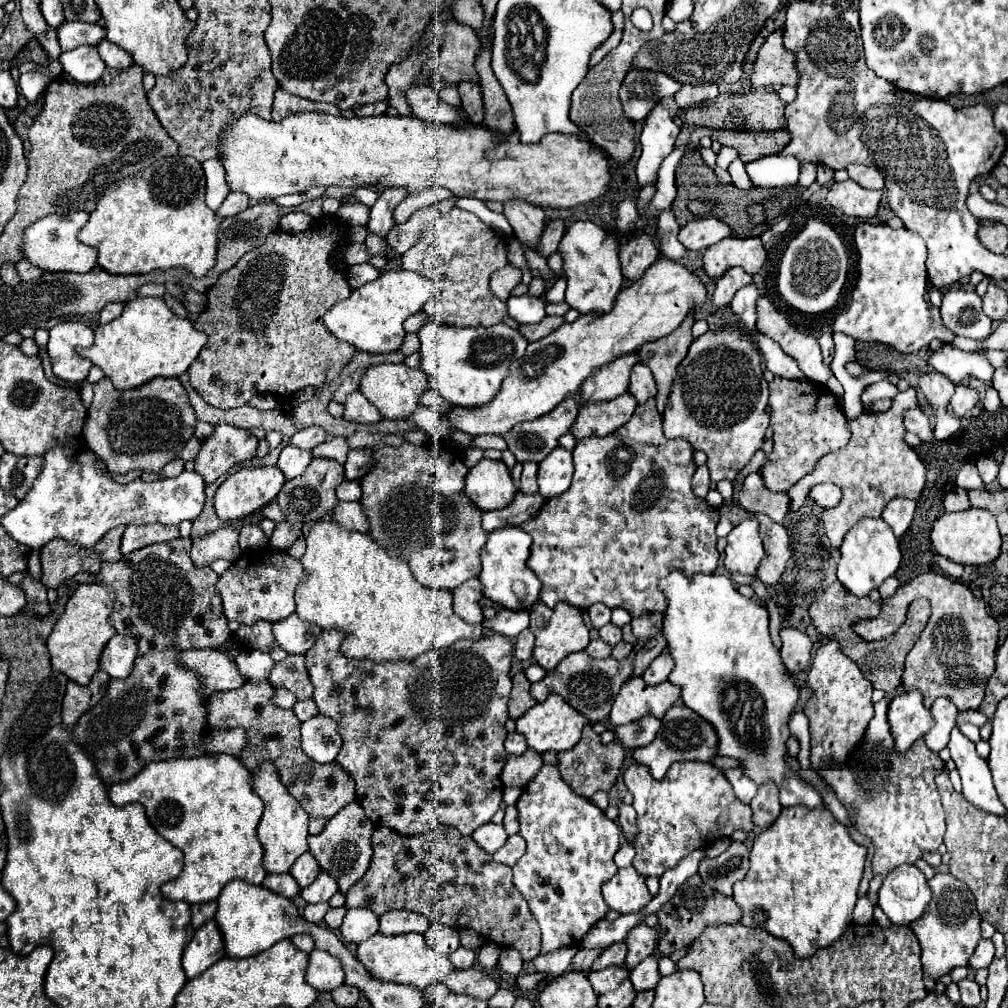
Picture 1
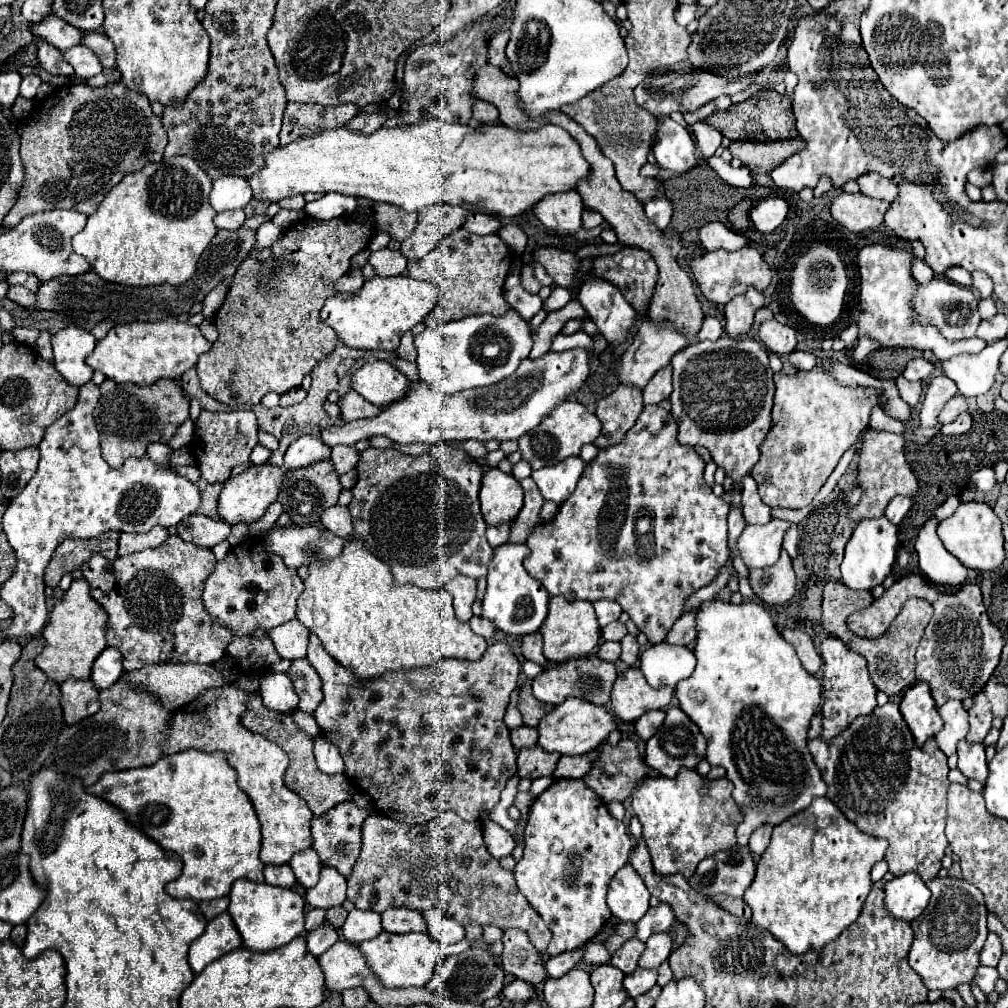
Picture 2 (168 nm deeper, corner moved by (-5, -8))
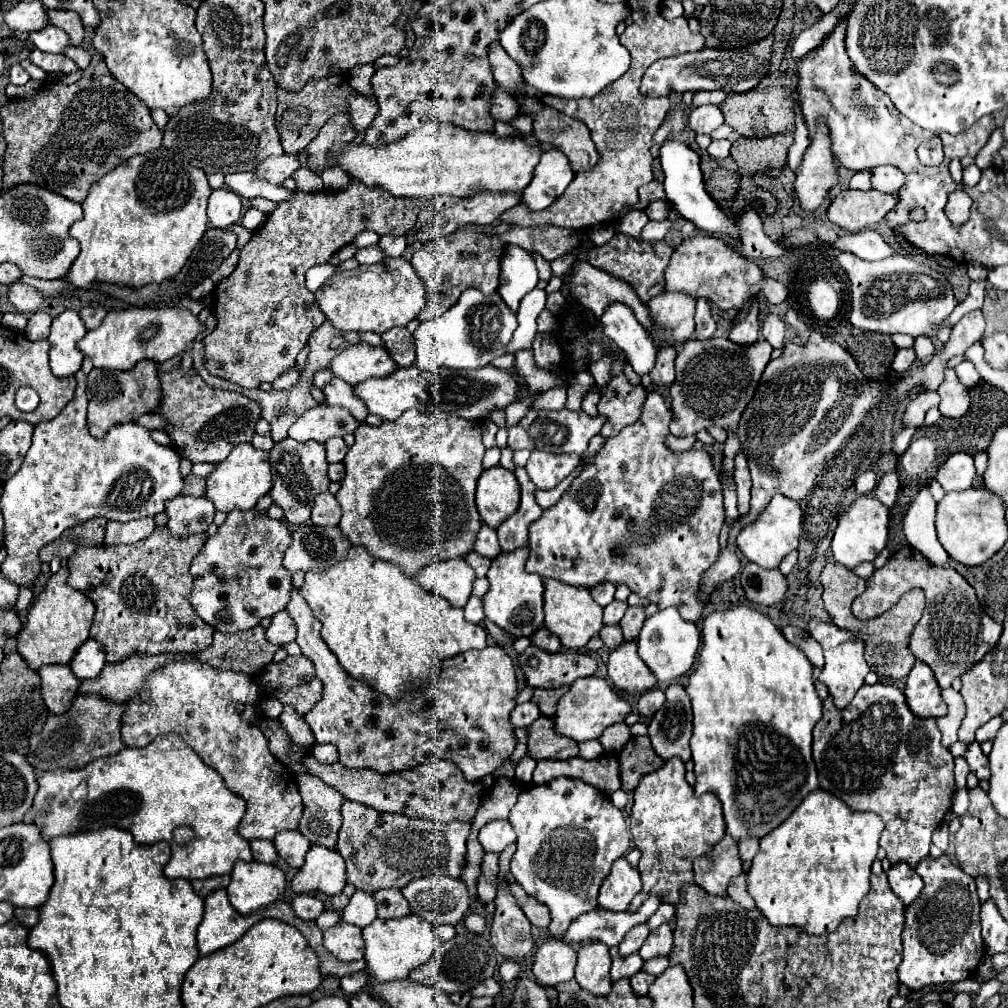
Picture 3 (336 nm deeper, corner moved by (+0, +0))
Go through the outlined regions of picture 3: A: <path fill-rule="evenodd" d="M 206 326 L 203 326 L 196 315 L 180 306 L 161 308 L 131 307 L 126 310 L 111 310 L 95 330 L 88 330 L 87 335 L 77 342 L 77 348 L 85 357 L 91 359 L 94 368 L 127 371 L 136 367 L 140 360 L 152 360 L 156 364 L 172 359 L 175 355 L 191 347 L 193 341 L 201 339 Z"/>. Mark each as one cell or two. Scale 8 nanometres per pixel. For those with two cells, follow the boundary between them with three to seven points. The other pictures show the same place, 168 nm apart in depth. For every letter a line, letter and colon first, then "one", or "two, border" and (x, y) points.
A: one

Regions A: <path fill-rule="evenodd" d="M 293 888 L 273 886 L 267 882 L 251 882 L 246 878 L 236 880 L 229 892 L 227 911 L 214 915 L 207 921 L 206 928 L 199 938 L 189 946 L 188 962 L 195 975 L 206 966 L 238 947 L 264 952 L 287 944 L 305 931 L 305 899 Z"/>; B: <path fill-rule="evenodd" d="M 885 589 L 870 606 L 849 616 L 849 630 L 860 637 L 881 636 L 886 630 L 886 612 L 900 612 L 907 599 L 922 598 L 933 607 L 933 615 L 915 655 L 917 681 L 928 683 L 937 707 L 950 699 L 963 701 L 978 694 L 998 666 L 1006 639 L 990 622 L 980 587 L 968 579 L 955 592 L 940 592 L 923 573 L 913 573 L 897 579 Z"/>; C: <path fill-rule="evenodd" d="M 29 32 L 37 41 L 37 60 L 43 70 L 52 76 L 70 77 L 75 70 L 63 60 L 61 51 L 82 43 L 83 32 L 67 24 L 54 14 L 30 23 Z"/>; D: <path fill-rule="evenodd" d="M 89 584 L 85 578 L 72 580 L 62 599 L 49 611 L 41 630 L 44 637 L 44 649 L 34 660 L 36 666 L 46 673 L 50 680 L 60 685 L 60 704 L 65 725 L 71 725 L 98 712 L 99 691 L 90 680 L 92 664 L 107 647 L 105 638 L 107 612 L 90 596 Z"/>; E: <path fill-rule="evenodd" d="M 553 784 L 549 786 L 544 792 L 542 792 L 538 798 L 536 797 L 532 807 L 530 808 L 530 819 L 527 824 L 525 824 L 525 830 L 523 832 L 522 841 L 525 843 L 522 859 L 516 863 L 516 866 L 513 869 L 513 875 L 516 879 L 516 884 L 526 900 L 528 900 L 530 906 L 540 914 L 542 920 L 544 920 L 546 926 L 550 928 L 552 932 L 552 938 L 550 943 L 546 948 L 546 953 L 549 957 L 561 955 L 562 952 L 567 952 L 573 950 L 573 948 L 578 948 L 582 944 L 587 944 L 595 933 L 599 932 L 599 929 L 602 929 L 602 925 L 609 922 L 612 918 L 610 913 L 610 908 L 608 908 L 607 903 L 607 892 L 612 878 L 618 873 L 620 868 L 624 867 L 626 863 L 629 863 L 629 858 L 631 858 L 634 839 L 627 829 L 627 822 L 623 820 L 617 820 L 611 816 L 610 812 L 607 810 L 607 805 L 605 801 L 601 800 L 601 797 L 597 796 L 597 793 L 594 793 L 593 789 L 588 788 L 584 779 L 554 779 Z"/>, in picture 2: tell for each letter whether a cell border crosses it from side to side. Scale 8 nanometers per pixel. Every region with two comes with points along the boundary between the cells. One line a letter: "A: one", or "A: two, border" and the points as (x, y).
A: two, border (228, 911), (235, 928), (241, 936), (243, 946)
B: one
C: two, border (36, 40), (38, 38), (43, 39), (60, 51)
D: two, border (89, 679), (67, 677), (59, 683)
E: one

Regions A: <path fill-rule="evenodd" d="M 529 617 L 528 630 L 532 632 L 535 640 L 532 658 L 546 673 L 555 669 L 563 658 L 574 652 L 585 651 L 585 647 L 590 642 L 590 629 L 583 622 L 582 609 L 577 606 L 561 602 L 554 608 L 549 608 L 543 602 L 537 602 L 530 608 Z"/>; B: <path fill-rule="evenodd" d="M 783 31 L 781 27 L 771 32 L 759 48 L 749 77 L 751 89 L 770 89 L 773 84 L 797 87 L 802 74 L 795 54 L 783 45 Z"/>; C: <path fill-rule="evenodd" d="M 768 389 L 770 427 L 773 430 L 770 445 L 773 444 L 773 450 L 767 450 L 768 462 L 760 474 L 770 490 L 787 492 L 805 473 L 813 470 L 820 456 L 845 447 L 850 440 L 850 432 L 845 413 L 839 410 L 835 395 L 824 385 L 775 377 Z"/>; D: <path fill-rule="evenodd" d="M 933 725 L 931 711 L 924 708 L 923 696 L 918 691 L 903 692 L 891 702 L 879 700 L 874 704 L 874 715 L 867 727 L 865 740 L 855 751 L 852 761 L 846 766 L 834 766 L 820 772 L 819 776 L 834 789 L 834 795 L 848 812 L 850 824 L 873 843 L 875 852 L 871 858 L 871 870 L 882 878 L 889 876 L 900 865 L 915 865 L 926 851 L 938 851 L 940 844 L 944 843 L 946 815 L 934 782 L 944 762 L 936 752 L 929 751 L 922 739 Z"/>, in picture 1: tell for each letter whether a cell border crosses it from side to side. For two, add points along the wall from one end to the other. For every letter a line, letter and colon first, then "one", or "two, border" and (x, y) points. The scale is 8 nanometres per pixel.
A: one
B: one
C: one
D: two, border (890, 702), (886, 717), (893, 749), (902, 752), (917, 739), (921, 739)

